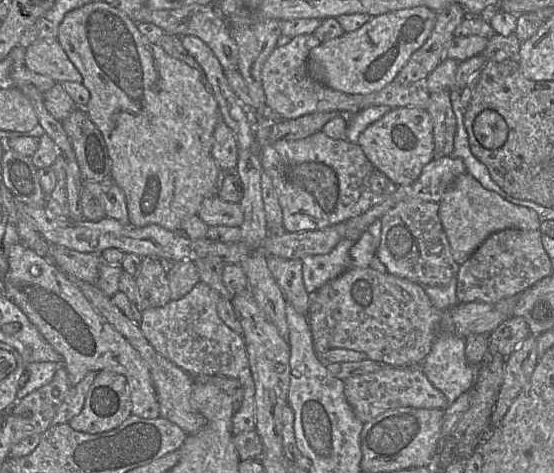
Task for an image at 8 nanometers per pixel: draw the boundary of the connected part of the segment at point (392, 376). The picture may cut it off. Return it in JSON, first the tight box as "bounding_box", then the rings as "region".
{"bounding_box":[344,366,448,423],"region":[[[420,366],[393,367],[349,377],[344,380],[344,395],[355,416],[366,423],[387,410],[399,407],[442,409],[448,406],[446,396],[428,380]]]}

